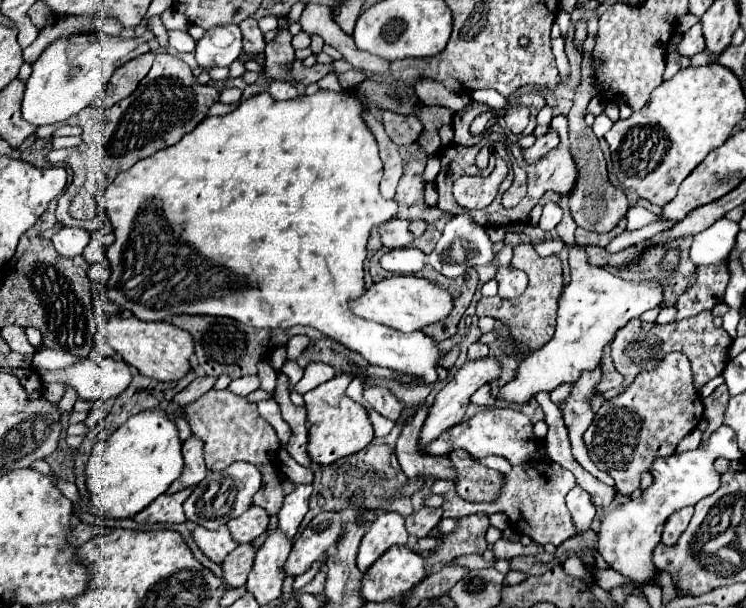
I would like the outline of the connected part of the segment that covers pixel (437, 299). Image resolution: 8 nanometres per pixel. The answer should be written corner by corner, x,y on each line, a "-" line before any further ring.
393,275
379,283
373,283
357,301
351,301
351,311
367,321
375,321
403,333
423,329
429,323
437,323
447,317
453,309
451,295
437,287
435,283
417,275

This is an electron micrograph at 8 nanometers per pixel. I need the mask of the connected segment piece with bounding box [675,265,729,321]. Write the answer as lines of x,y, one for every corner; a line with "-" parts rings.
707,265
697,267
697,281
691,289
687,289
675,303
677,319
693,317
705,309
713,309
717,303
723,301
725,287
729,283
729,269
727,265

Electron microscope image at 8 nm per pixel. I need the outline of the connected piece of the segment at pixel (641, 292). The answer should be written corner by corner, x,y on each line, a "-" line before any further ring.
573,247
569,251
571,263
571,283
559,297
557,329
553,339
525,357
513,381
501,387
499,395
511,403
525,403
539,391
553,391
561,383
573,383
579,379
583,369
595,369
601,361
603,347
615,337
615,333
625,327
631,319
639,317
647,309
663,303
665,285
655,279
645,281
625,281
611,275
603,267
593,267
587,263
583,249

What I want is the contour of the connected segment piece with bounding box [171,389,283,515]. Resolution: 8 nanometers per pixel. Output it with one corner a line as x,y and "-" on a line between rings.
211,389
203,397
199,397
197,401
193,401
191,405
187,405
183,409
177,409
171,417
175,419
179,413
187,415
187,421
189,421
193,433
205,441
207,469
223,471
233,461
253,463
263,475
261,493
255,493
253,503
267,509
269,515
279,513
281,503
283,503
283,491
275,483
275,479
281,475
279,465
277,465
279,441
277,441
275,429
257,413
257,405
247,401
245,397
239,397
239,395
231,393
229,389
225,389
225,391

